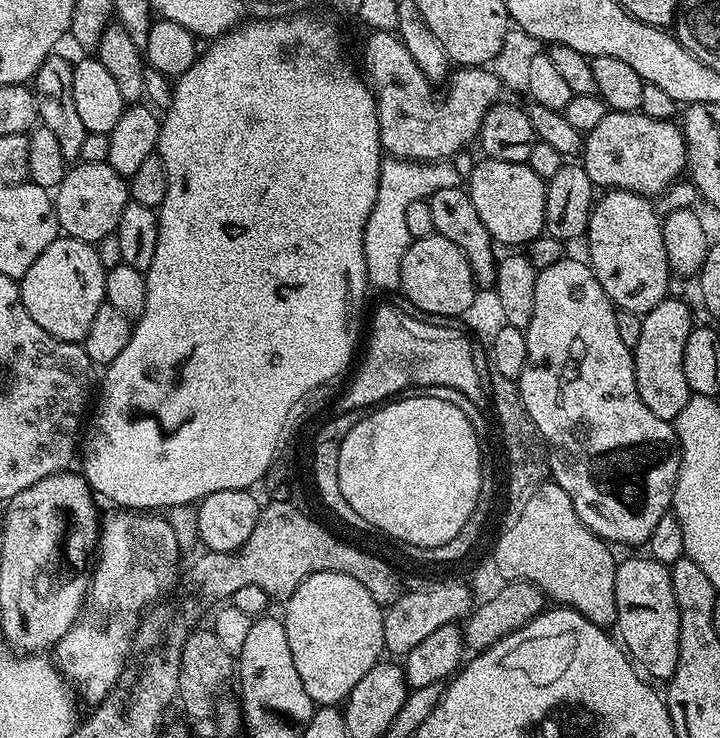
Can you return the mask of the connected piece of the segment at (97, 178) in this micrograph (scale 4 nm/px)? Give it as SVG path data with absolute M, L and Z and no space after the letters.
M76 162L54 189L54 203L61 233L94 246L102 238L115 233L122 218L122 210L126 210L130 203L128 180L119 176L108 163Z

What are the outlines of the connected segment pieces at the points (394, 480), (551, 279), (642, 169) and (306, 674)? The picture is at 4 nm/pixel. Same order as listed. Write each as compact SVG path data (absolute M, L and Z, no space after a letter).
M408 394L403 398L393 398L379 406L373 407L366 416L340 442L338 450L338 486L342 490L342 498L359 514L361 521L396 540L401 540L401 545L412 545L420 548L441 548L449 543L452 538L466 524L466 520L473 513L475 503L478 502L480 488L480 469L478 460L482 446L474 434L474 430L458 410L458 406L443 404L438 398L430 398L427 394Z
M565 258L554 262L554 266L546 266L536 273L534 282L534 318L530 318L530 326L526 329L526 366L522 366L522 374L519 378L520 397L524 403L526 414L534 422L534 426L540 431L540 438L548 449L548 470L551 479L566 494L570 494L570 502L574 502L574 510L578 518L588 527L595 536L602 537L609 545L616 544L640 544L647 545L650 534L654 531L654 525L661 520L662 514L666 514L672 507L672 495L680 469L680 439L676 437L675 427L669 421L658 418L646 407L646 402L638 394L638 386L634 378L633 349L622 342L618 335L618 322L616 321L617 307L611 298L602 290L598 278L592 272L591 267L583 259L571 260Z
M605 111L602 122L582 140L582 163L593 185L600 190L621 188L640 196L659 197L685 175L688 151L679 123L655 120L642 111Z
M319 572L306 578L302 586L288 597L283 608L282 619L290 642L290 654L294 658L298 678L302 678L302 686L306 686L306 694L310 694L313 705L336 706L347 701L354 686L362 682L362 674L381 663L385 655L382 638L384 608L370 598L370 590L366 590L362 582L354 582L354 578L337 572Z

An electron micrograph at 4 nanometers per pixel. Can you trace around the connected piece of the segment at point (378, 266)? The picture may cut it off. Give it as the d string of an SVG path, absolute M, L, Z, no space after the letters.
M471 151L457 152L450 162L425 162L422 160L397 160L384 158L380 161L378 178L378 198L374 198L374 210L364 231L364 257L368 283L373 289L381 288L384 292L396 292L402 278L402 258L413 242L410 230L406 230L406 209L410 202L427 200L438 190L459 188L462 178L468 177L477 162Z

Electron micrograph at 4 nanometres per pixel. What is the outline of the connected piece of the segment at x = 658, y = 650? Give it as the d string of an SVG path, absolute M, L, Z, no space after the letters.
M644 554L632 556L629 560L621 559L616 565L614 598L616 599L614 628L615 631L620 631L619 643L653 681L671 680L678 666L680 607L674 602L669 565L659 564L657 560Z

